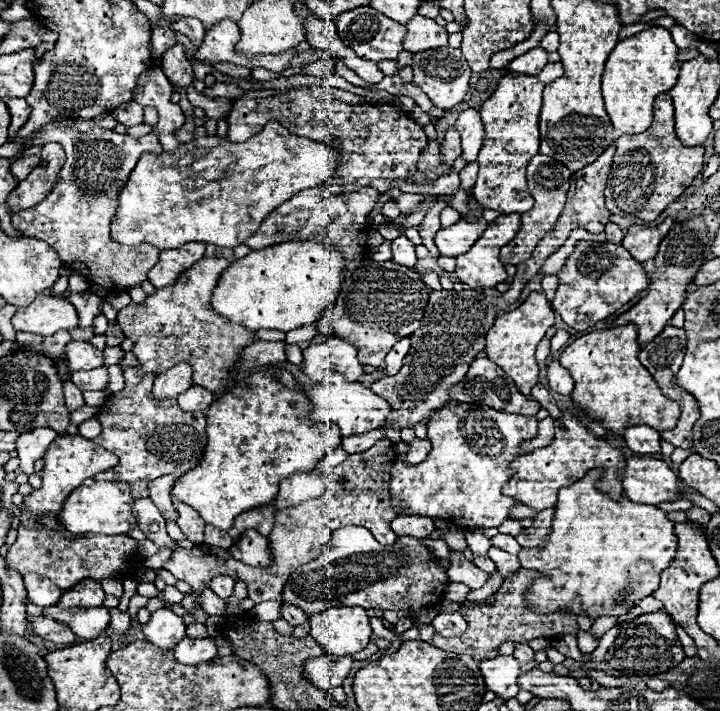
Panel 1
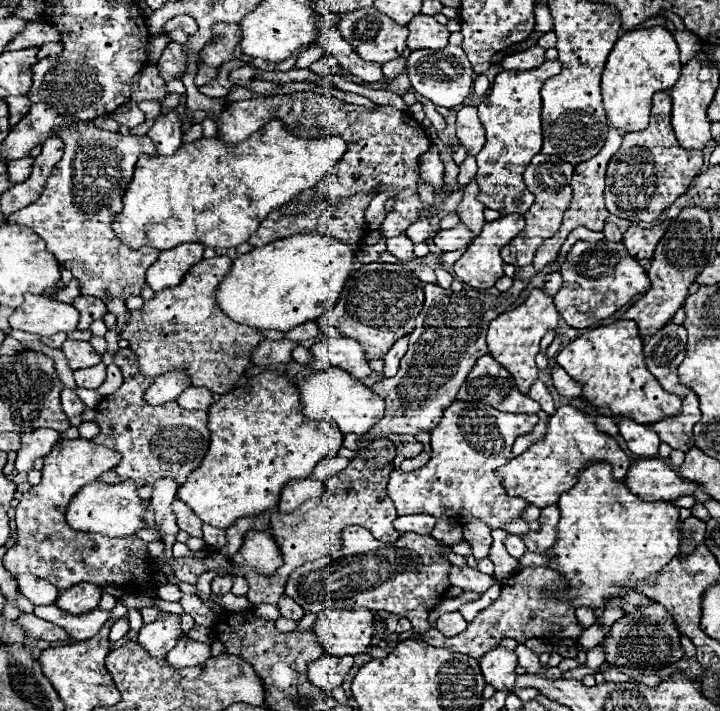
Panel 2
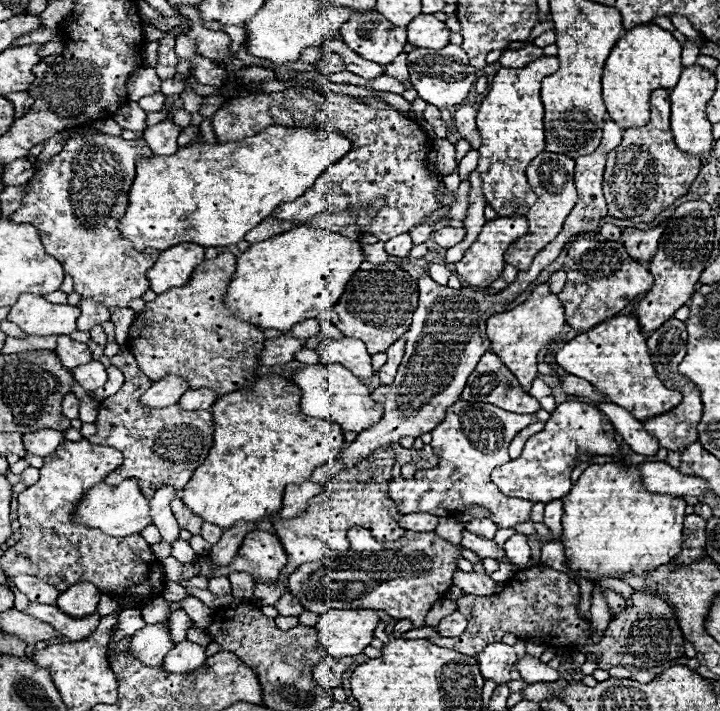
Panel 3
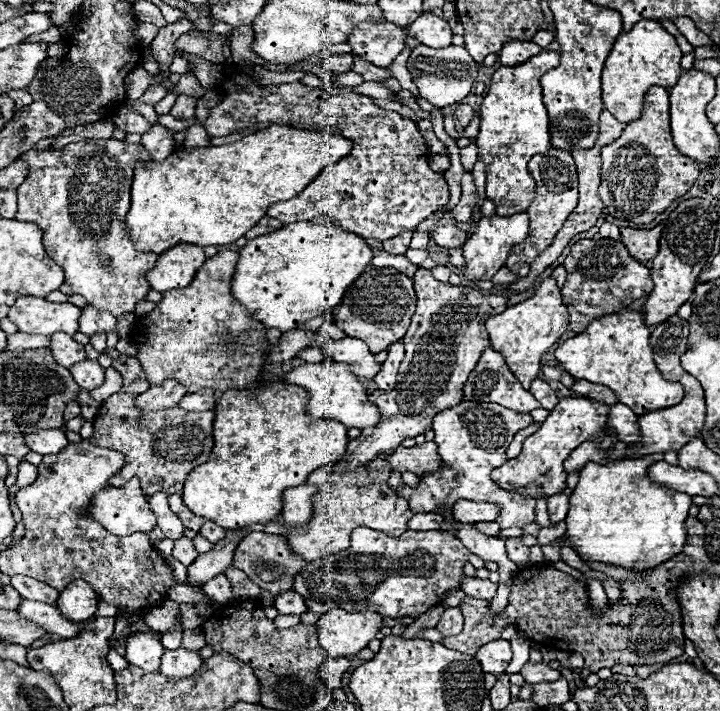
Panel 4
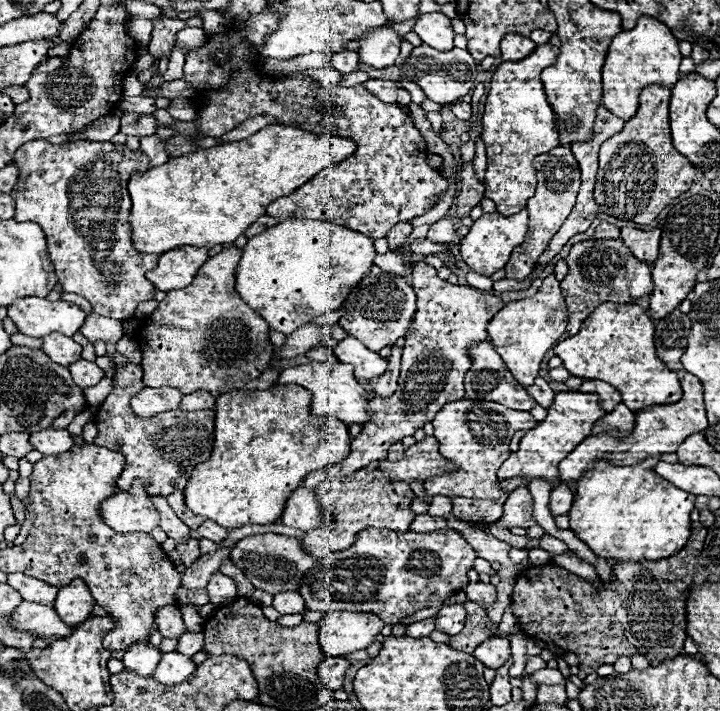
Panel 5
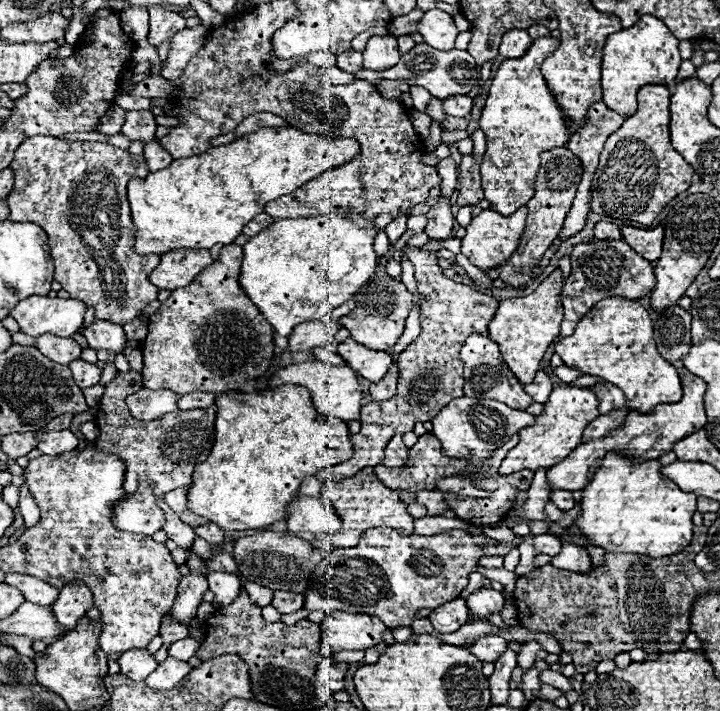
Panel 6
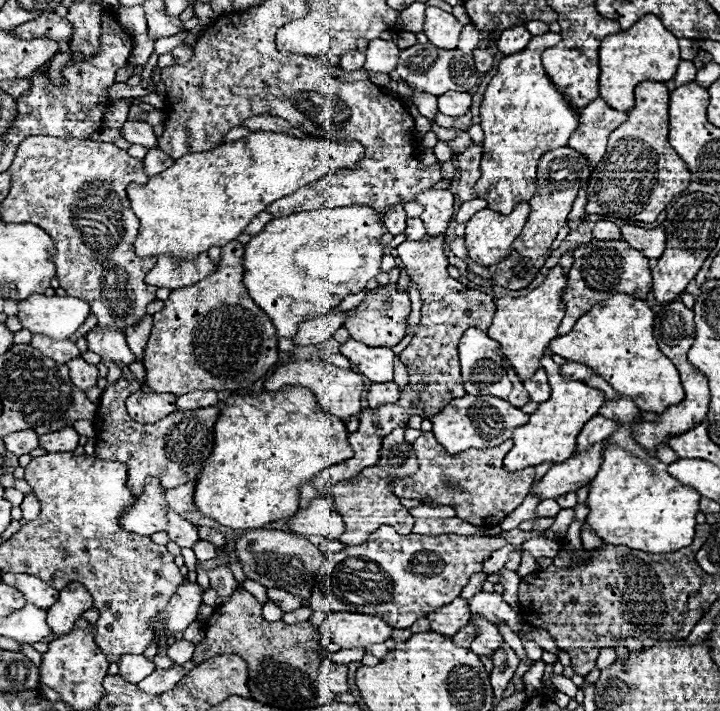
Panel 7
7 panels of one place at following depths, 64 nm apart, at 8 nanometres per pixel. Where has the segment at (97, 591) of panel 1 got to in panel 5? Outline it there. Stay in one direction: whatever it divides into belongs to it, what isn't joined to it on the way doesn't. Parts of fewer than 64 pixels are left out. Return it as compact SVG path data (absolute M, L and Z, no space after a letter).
M74 580L68 586L58 590L58 598L54 600L54 610L68 626L78 626L86 618L90 618L94 608L92 594L82 580Z

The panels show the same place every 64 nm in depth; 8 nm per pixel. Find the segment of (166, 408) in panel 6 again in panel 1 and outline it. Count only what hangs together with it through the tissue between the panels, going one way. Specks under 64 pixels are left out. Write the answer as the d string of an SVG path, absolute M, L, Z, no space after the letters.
M180 362L178 366L166 370L164 374L158 374L152 384L150 396L154 400L166 400L166 398L176 398L184 390L192 386L192 368L188 362Z

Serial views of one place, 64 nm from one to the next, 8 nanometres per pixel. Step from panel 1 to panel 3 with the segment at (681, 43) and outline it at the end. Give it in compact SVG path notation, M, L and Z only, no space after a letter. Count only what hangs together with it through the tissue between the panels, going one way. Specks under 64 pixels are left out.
M688 40L682 48L682 66L692 66L696 62L698 54L700 54L700 48L692 40Z

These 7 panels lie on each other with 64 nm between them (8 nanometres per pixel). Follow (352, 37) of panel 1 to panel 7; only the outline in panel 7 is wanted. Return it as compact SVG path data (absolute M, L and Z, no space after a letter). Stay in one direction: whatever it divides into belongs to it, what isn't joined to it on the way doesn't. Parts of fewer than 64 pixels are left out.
M372 40L366 48L366 64L364 70L390 74L398 66L398 46L390 40Z

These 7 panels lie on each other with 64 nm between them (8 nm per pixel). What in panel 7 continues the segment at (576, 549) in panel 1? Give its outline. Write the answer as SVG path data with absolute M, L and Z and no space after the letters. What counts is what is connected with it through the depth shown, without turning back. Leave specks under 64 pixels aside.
M616 394L616 398L604 406L602 416L616 421L618 429L610 434L608 446L602 454L600 472L590 482L590 514L586 518L590 528L596 530L604 542L624 544L648 554L666 554L690 546L702 496L694 488L680 484L666 472L668 464L650 456L646 448L634 442L632 426L636 424L636 418L642 418L642 414L630 398Z

